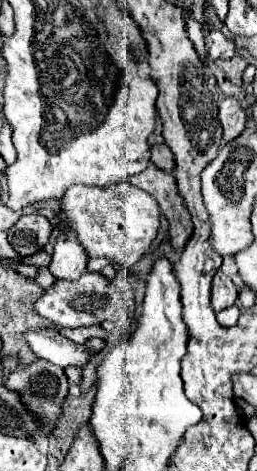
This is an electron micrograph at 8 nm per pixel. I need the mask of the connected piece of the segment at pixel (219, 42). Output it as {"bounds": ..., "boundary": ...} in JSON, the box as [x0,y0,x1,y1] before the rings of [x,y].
{"bounds":[209,30,235,60],"boundary":[[[211,30],[209,38],[209,58],[217,60],[217,58],[233,58],[235,56],[235,42],[231,38],[227,38],[223,32],[219,30]]]}

